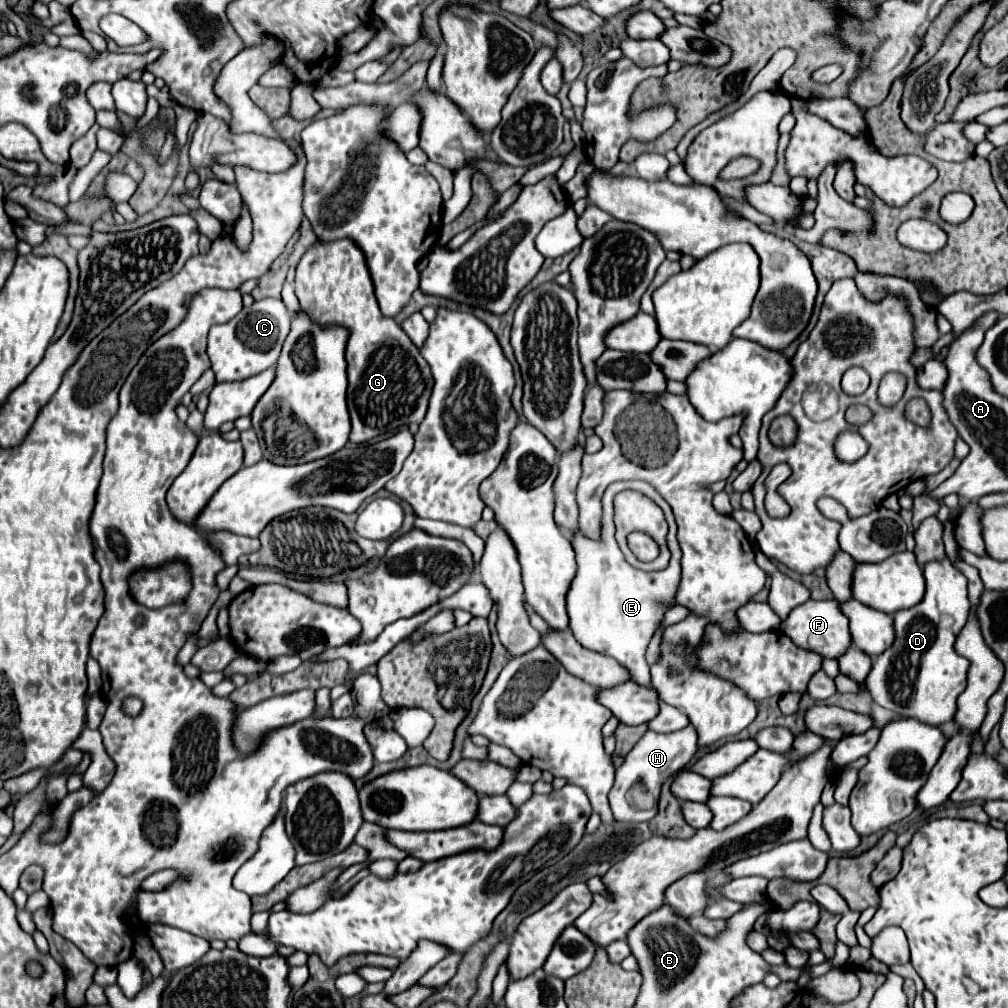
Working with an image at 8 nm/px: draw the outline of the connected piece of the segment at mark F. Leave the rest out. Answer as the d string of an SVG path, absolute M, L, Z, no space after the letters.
M809 599L807 603L803 603L801 607L789 613L789 617L781 623L781 631L785 631L785 635L789 635L793 643L797 643L799 647L817 651L819 655L831 659L839 659L853 643L849 635L849 619L845 619L845 613L841 611L837 599L829 599L829 601Z

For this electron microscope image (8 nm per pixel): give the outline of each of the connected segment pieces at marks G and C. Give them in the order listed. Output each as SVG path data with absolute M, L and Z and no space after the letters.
M335 239L333 243L315 241L297 265L295 295L317 323L335 323L351 331L347 341L347 405L353 425L349 441L365 443L391 435L401 425L421 423L433 387L429 363L407 333L395 321L381 315L361 249L351 239Z
M261 299L245 307L237 317L223 325L213 325L209 331L207 355L217 381L241 381L273 367L279 359L281 345L289 333L291 317L281 299Z

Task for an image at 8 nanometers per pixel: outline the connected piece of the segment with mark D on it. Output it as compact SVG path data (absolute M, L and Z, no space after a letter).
M949 557L929 561L923 567L927 591L925 599L894 615L895 643L881 655L873 657L873 669L865 685L877 705L903 717L915 717L921 723L939 727L953 721L957 713L957 697L965 691L965 675L969 661L955 653L953 643L967 621L969 599L967 579L957 571Z

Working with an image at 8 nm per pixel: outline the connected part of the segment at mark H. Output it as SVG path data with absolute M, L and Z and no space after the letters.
M691 725L675 733L655 733L645 731L637 745L627 753L625 763L615 771L613 791L609 791L609 803L613 817L621 823L643 823L657 815L657 803L661 787L667 779L677 775L697 751L697 733Z

